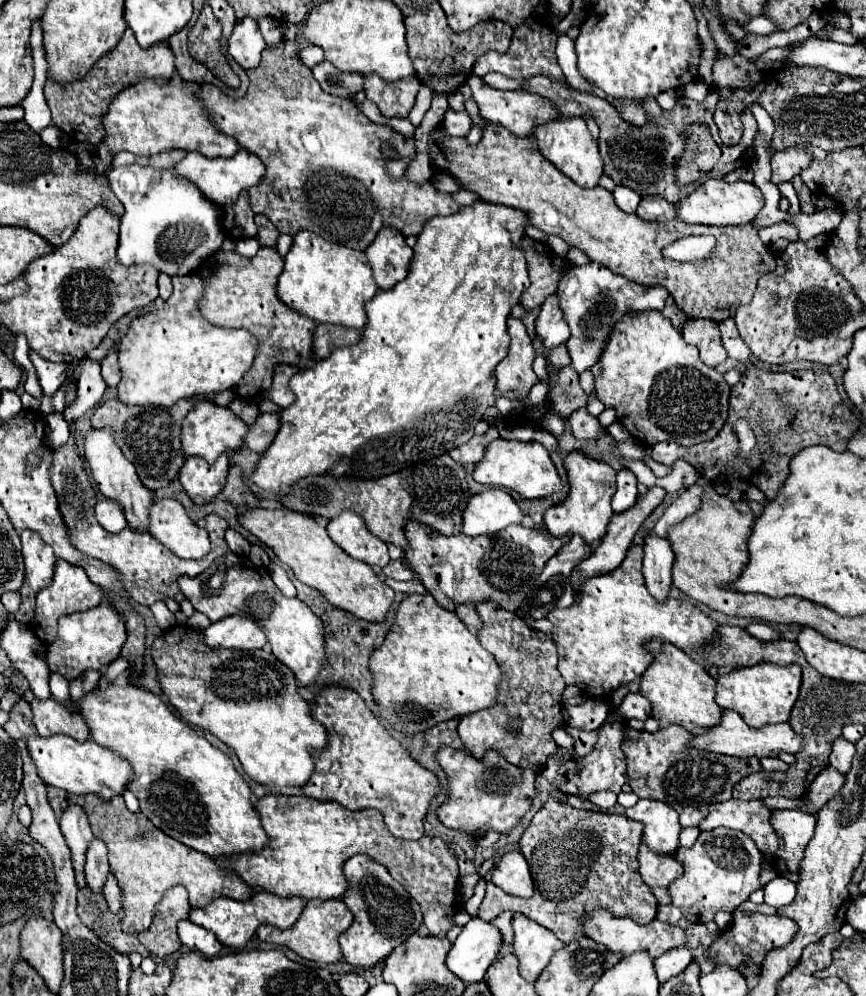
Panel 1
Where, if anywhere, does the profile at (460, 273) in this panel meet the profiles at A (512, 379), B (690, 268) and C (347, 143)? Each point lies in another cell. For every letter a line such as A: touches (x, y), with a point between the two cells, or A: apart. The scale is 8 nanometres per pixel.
A: touches (503, 357)
B: touches (510, 207)
C: touches (437, 215)

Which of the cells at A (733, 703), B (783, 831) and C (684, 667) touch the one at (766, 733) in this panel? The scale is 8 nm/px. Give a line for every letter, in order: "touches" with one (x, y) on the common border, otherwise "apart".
A: touches (751, 725)
B: apart
C: touches (710, 726)

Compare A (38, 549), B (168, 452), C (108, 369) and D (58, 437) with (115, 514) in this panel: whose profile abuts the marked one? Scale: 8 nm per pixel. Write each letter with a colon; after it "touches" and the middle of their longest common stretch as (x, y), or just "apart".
A: apart
B: apart
C: apart
D: apart

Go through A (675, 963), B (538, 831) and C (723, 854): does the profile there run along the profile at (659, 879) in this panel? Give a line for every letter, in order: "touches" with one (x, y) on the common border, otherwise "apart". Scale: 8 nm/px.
A: apart
B: touches (642, 876)
C: touches (676, 878)

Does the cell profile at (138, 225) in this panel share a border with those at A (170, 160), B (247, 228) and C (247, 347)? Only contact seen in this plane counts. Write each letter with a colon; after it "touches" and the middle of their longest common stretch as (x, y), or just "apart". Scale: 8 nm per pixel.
A: touches (157, 167)
B: touches (223, 223)
C: touches (183, 275)

